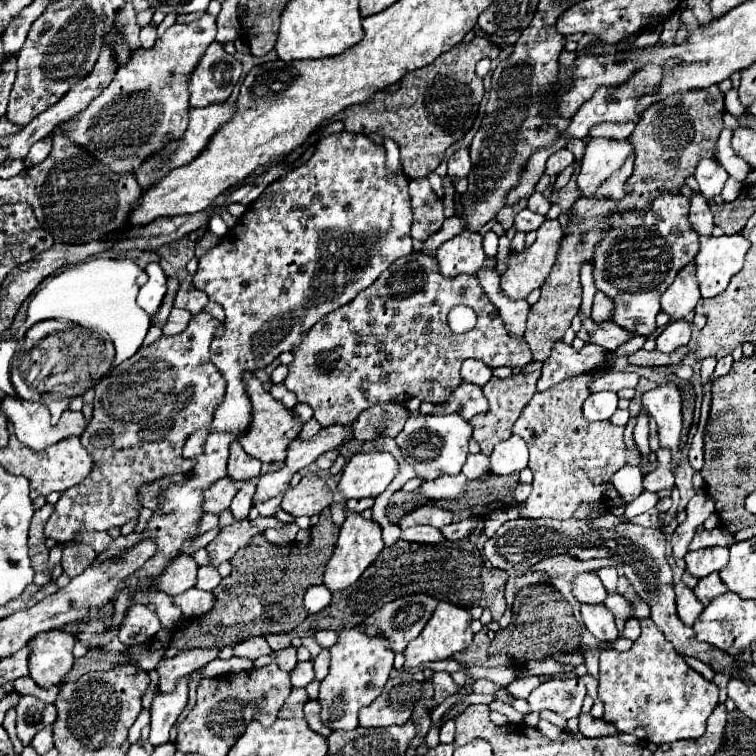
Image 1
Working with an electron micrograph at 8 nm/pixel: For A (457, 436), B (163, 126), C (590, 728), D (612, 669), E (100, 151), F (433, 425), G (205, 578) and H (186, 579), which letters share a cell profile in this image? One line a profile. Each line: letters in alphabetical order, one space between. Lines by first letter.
A F
B E
C
D
G
H

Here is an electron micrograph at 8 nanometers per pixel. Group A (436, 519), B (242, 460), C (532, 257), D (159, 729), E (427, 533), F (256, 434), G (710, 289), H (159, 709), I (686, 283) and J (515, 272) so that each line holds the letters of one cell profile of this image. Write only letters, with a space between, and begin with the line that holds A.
A
B
C J
D H
E
F
G
I

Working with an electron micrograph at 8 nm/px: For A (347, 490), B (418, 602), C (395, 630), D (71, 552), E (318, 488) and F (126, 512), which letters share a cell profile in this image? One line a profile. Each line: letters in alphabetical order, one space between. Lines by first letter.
A
B C
D
E
F

